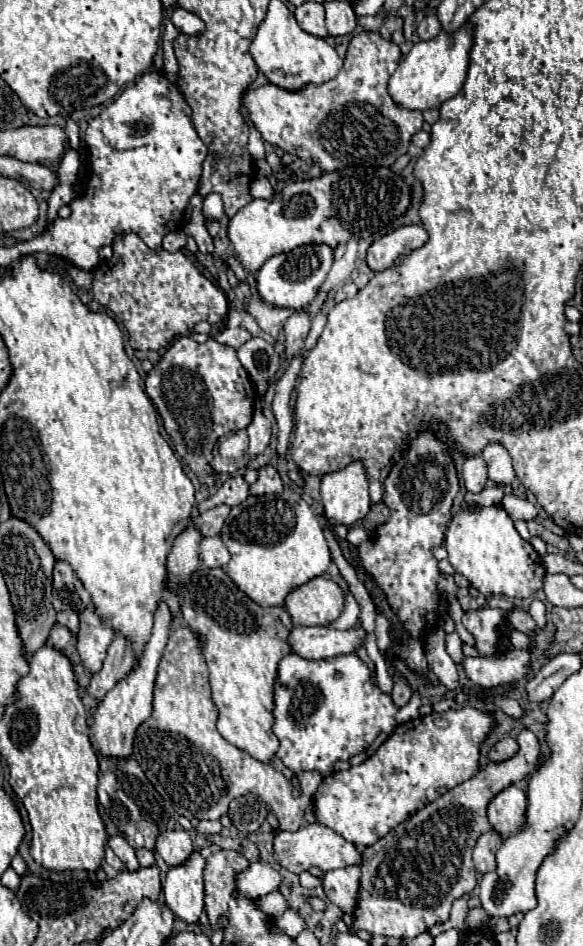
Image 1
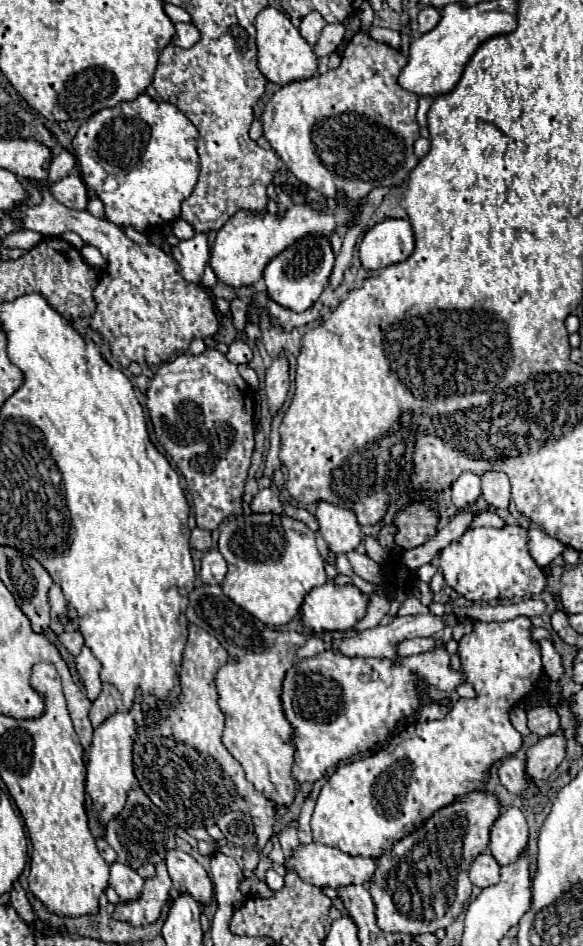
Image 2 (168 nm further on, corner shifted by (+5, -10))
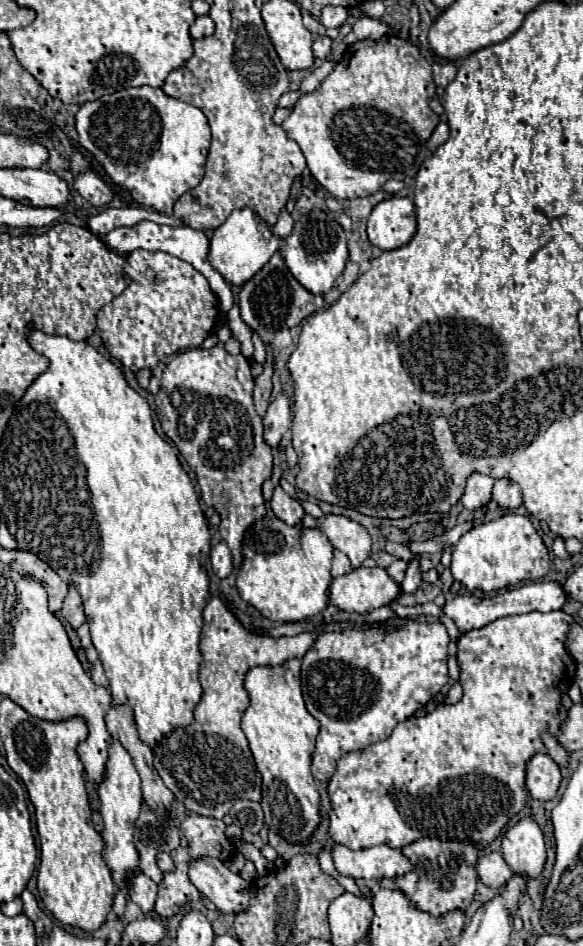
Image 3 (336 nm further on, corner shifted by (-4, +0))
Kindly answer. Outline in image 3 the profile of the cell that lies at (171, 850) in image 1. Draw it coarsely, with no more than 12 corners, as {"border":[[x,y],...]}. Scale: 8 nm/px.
{"border":[[217,858],[191,862],[189,878],[219,912],[249,906],[249,882]]}

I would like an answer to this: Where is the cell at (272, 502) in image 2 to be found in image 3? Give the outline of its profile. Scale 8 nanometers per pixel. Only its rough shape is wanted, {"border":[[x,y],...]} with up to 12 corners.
{"border":[[281,486],[273,492],[271,508],[287,526],[301,524],[303,506]]}

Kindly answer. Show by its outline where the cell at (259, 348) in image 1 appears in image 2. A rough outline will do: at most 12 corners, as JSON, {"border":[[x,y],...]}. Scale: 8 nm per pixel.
{"border":[[242,338],[230,344],[226,358],[234,364],[248,364],[252,348]]}

